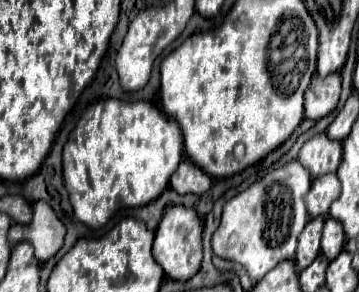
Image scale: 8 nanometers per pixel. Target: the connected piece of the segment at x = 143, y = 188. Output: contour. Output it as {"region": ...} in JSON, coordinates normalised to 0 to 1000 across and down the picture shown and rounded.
{"region":[[[284,336],[251,356],[223,397],[212,438],[195,452],[189,493],[178,500],[178,630],[206,705],[206,740],[251,774],[290,774],[318,719],[334,705],[407,705],[435,685],[474,623],[490,568],[507,548],[507,459],[485,404],[468,404],[423,349],[345,349],[323,336]]]}

